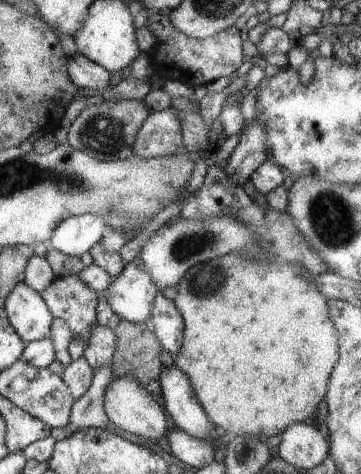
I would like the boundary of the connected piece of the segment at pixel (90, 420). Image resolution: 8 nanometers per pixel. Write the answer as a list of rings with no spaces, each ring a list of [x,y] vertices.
[[[108,364],[94,368],[92,384],[86,393],[75,400],[68,424],[64,428],[52,429],[55,442],[70,438],[70,434],[90,428],[110,429],[112,422],[104,411],[106,388],[113,382],[112,368]]]

